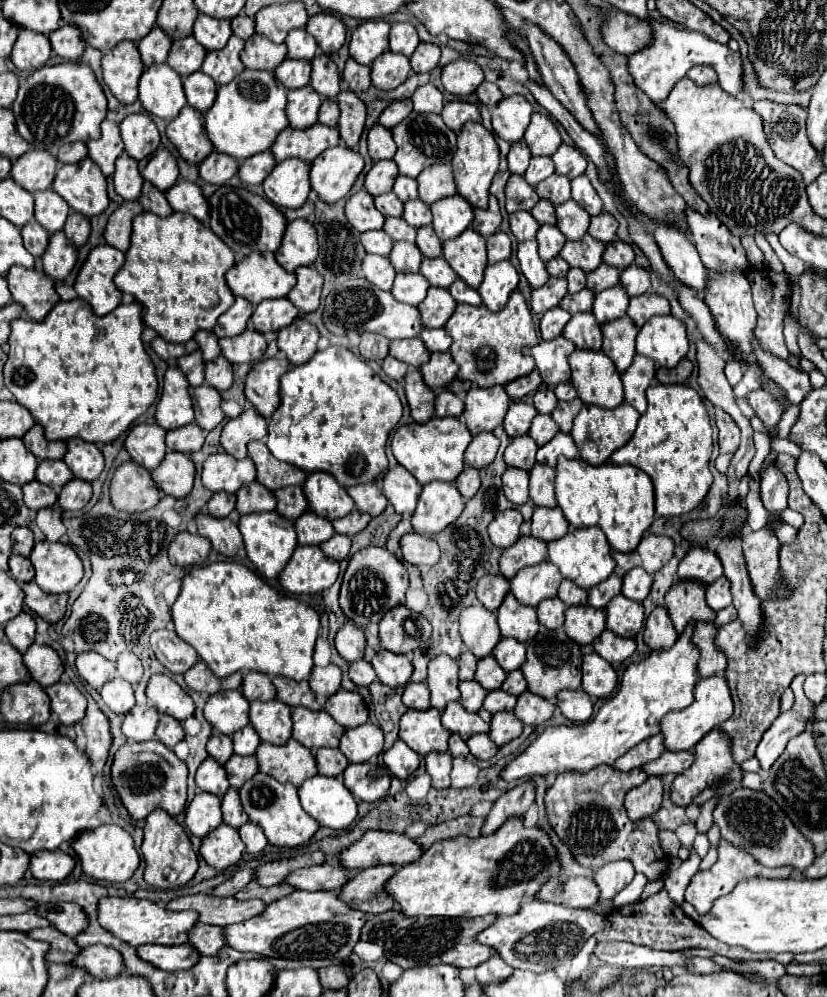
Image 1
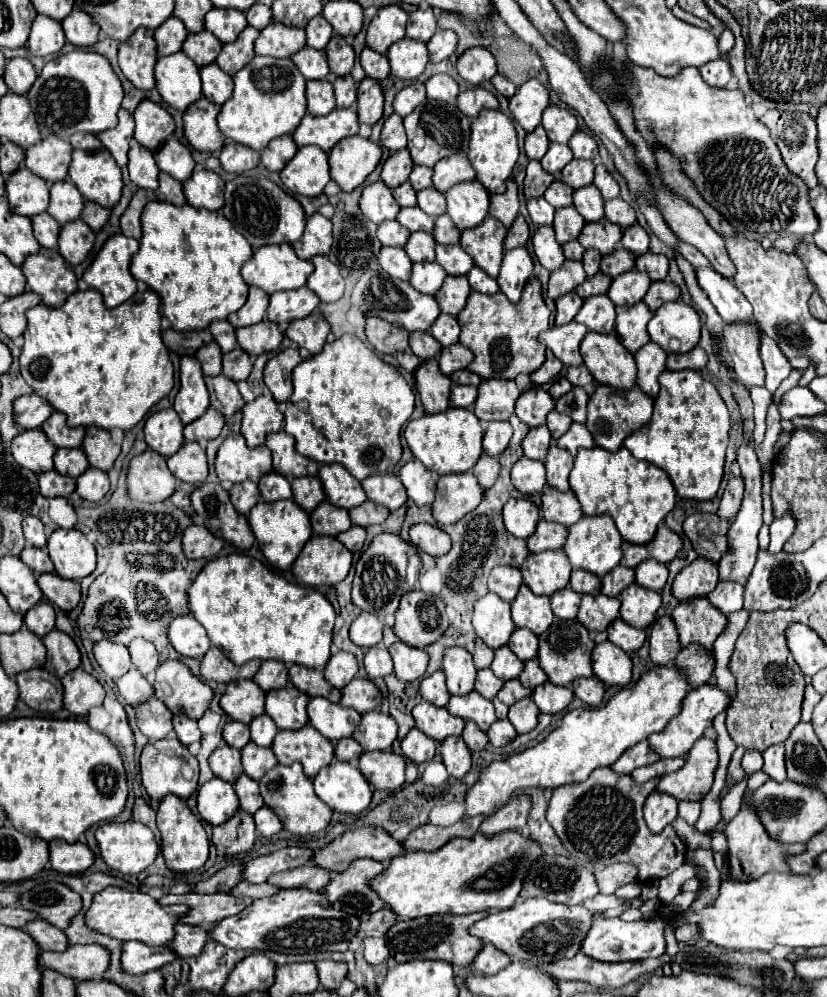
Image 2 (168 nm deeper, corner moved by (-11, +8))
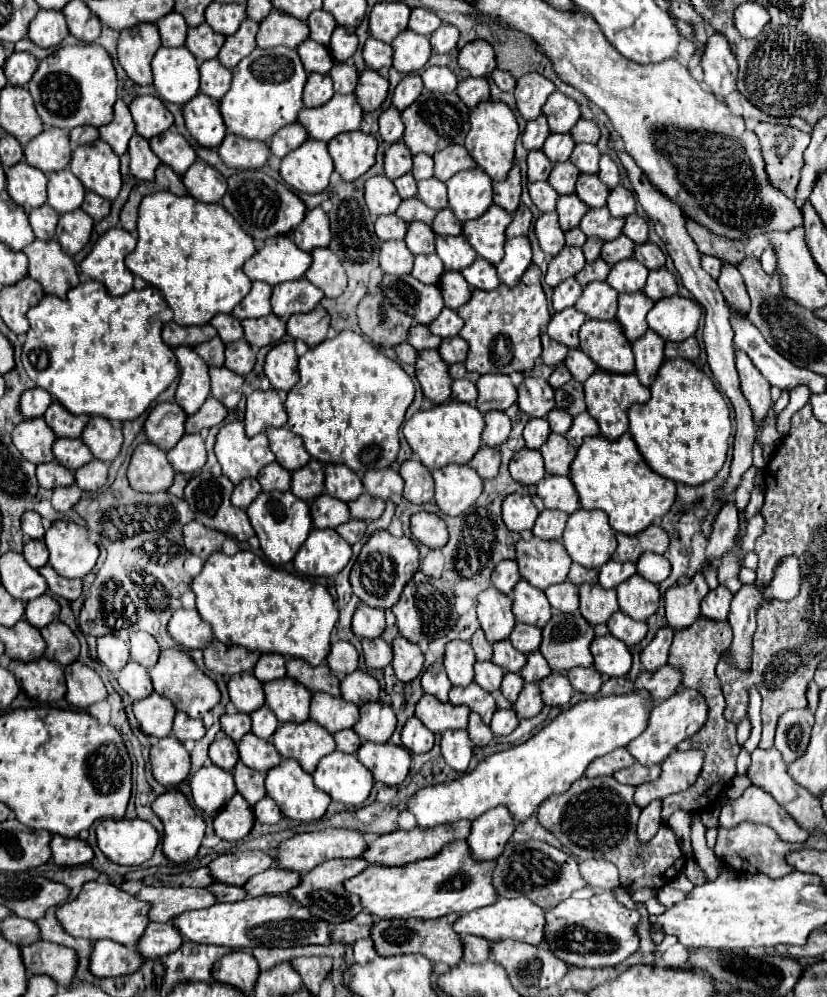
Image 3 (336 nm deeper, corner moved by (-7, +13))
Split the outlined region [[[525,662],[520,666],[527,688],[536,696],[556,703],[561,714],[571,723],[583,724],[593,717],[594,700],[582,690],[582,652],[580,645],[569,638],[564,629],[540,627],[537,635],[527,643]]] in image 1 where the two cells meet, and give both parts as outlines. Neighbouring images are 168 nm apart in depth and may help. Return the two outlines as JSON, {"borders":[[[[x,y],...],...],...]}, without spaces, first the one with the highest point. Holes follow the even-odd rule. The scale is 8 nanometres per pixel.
{"borders":[[[[540,627],[537,635],[528,640],[527,643],[524,643],[524,645],[526,659],[520,669],[531,693],[555,702],[557,694],[561,690],[582,689],[581,648],[572,638],[569,638],[563,628],[549,630]]],[[[561,690],[556,697],[556,708],[571,723],[583,724],[593,717],[594,700],[580,690]]]]}

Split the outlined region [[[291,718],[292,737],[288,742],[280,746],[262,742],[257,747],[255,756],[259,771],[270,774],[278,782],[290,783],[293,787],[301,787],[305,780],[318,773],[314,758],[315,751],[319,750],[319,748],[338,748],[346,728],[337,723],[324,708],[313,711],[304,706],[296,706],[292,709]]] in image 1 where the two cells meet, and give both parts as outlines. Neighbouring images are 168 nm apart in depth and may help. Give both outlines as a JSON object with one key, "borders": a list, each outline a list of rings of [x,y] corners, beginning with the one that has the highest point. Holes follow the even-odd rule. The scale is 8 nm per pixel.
{"borders":[[[[296,706],[291,712],[292,737],[309,748],[312,753],[319,748],[338,748],[345,727],[337,723],[324,708],[309,710]]],[[[293,737],[280,746],[262,742],[255,756],[259,771],[293,787],[301,787],[305,780],[318,773],[314,753]]]]}

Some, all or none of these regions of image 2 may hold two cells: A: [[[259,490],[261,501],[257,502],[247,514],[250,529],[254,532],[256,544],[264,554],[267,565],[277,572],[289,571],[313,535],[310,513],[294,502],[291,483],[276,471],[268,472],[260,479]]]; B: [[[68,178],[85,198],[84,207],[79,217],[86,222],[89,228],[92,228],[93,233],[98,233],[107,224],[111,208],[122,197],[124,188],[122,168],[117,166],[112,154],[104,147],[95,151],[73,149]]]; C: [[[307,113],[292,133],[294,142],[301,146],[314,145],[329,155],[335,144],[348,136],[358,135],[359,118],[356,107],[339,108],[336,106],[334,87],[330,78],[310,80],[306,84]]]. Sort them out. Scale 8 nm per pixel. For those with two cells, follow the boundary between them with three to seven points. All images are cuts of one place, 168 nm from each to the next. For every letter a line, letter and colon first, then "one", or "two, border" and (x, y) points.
A: two, border (292, 498), (276, 500), (261, 501)
B: two, border (85, 201), (95, 201), (110, 209)
C: two, border (337, 107), (324, 115), (307, 113)

